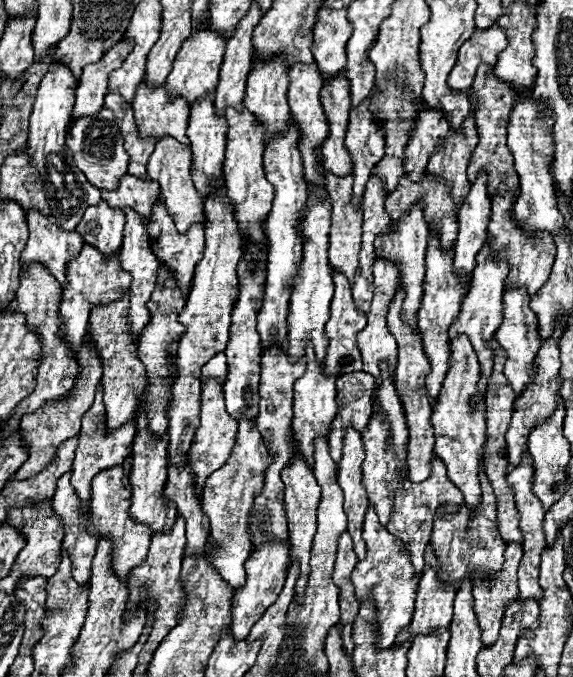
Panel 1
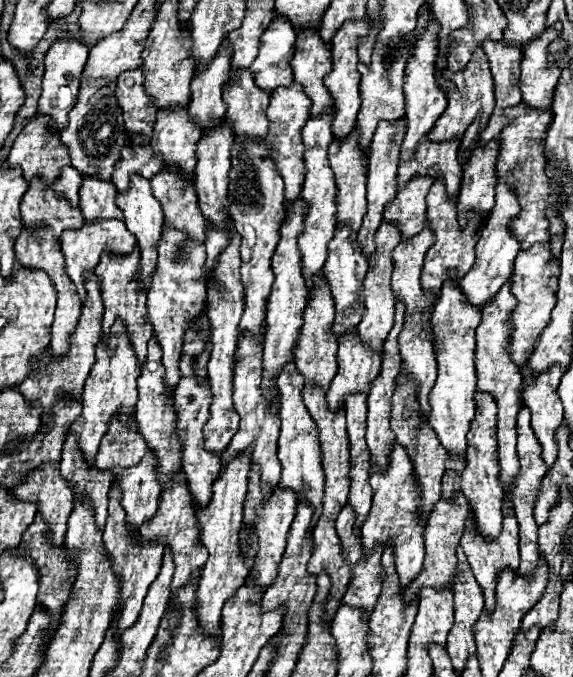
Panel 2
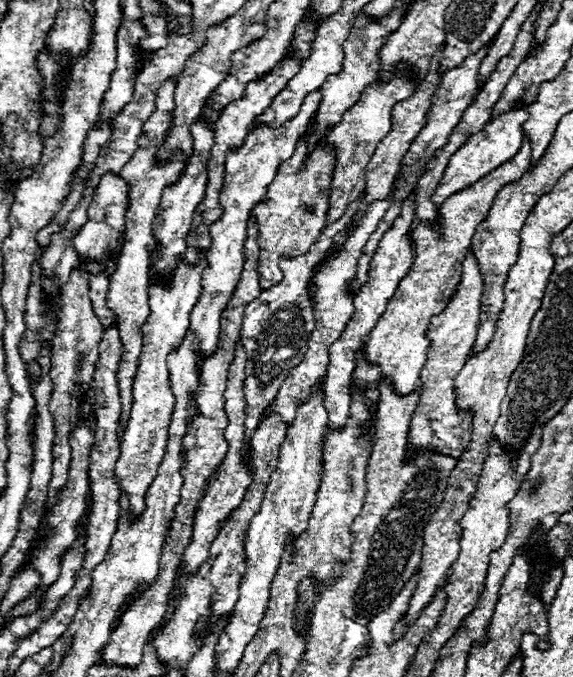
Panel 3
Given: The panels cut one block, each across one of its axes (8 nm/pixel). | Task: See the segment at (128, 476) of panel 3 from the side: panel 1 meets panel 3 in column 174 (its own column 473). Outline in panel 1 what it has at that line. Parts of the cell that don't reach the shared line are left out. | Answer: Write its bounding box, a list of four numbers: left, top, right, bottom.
[448,240,508,396]

